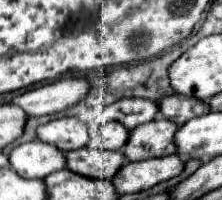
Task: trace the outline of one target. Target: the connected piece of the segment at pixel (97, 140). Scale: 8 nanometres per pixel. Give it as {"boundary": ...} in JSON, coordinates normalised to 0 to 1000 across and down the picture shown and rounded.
{"boundary":[[[477,615],[441,655],[414,665],[405,735],[450,735],[450,745],[550,745],[559,715],[577,705],[586,655],[559,645],[541,615]]]}

